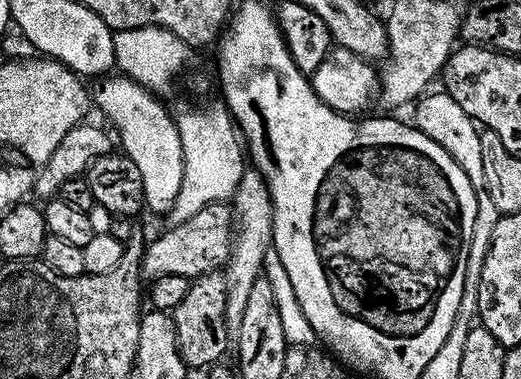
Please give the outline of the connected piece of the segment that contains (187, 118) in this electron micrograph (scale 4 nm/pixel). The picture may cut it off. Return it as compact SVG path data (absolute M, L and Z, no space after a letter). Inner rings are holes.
M121 29L115 36L114 51L119 72L155 94L160 101L170 103L181 132L185 178L177 202L166 215L167 228L182 227L211 205L231 202L231 197L244 181L246 149L227 104L220 99L208 101L208 85L196 70L193 46L175 37L169 29Z

